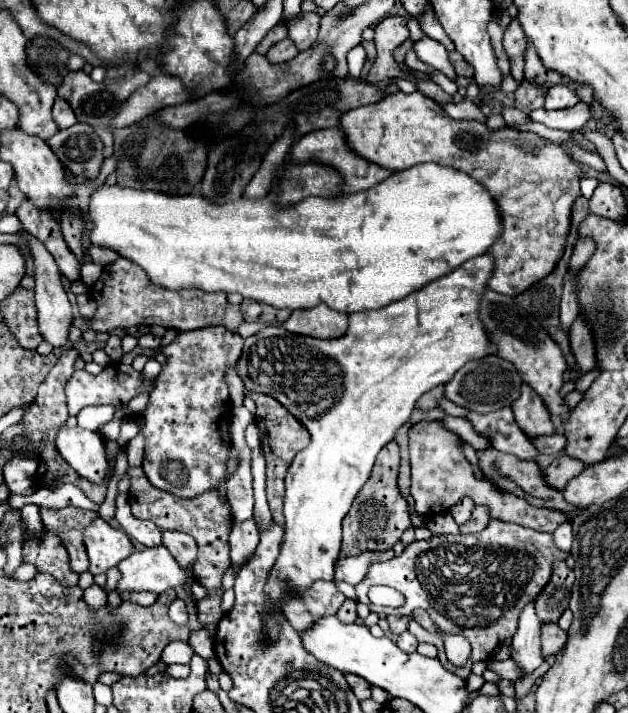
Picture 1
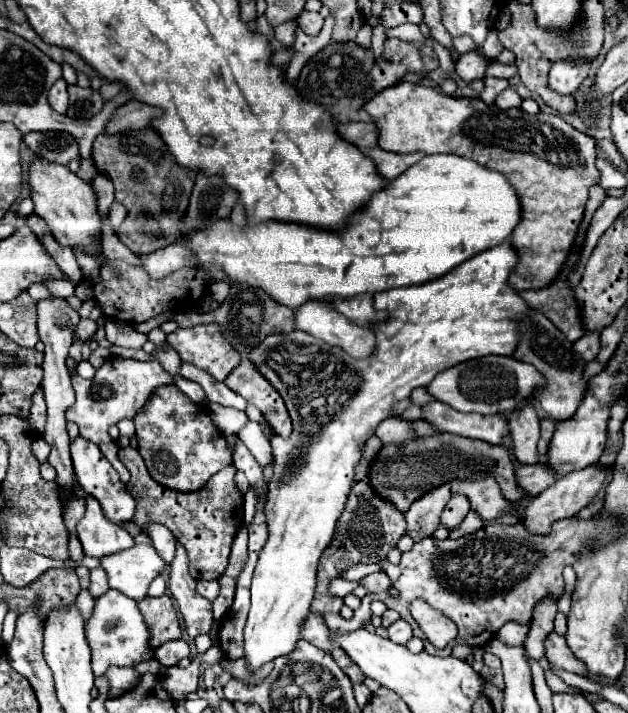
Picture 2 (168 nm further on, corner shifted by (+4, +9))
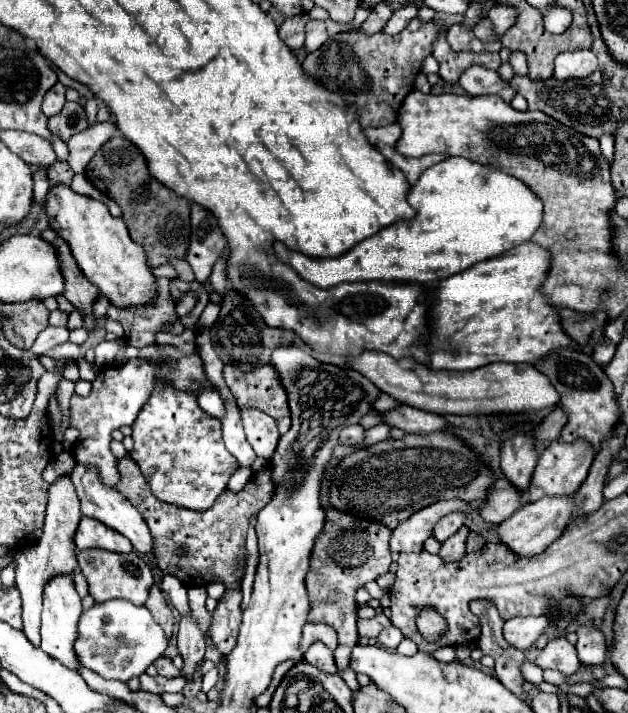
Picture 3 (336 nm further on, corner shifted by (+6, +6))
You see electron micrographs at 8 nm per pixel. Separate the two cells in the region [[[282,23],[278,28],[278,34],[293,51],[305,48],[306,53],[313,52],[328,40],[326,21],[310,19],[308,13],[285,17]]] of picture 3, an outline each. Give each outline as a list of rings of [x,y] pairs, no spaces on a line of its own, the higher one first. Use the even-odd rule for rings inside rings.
[[[308,13],[298,16],[285,17],[283,24],[278,28],[278,34],[293,51],[299,51],[304,48],[306,40],[306,24],[310,20]]]
[[[319,19],[308,20],[306,24],[306,40],[304,42],[306,53],[318,50],[327,40],[328,32],[326,30],[326,21]]]

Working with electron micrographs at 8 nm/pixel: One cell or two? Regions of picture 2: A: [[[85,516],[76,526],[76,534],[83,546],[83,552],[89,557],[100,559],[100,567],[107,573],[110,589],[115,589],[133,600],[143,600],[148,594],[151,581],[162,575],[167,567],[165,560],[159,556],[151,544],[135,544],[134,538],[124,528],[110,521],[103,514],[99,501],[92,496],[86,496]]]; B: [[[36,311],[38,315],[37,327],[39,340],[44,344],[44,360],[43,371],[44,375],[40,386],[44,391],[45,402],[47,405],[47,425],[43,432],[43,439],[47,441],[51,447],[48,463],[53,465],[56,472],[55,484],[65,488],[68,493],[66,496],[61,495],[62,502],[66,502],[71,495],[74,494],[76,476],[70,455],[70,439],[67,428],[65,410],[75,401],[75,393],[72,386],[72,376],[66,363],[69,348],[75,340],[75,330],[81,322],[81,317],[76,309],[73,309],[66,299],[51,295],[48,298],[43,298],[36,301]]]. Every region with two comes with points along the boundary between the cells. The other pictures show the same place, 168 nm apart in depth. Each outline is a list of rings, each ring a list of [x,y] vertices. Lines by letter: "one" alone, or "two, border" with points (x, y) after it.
A: two, border (135, 545), (133, 544), (100, 559)
B: one

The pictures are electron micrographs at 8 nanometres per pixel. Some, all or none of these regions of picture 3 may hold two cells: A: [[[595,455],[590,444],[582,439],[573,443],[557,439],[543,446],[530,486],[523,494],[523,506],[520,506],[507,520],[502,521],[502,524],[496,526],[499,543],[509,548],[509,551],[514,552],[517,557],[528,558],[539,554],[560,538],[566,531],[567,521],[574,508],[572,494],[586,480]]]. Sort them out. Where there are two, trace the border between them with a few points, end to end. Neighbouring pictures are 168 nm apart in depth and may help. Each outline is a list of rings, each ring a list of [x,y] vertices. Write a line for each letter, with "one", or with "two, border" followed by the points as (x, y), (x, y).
A: two, border (571, 496), (545, 495), (534, 501), (524, 503)

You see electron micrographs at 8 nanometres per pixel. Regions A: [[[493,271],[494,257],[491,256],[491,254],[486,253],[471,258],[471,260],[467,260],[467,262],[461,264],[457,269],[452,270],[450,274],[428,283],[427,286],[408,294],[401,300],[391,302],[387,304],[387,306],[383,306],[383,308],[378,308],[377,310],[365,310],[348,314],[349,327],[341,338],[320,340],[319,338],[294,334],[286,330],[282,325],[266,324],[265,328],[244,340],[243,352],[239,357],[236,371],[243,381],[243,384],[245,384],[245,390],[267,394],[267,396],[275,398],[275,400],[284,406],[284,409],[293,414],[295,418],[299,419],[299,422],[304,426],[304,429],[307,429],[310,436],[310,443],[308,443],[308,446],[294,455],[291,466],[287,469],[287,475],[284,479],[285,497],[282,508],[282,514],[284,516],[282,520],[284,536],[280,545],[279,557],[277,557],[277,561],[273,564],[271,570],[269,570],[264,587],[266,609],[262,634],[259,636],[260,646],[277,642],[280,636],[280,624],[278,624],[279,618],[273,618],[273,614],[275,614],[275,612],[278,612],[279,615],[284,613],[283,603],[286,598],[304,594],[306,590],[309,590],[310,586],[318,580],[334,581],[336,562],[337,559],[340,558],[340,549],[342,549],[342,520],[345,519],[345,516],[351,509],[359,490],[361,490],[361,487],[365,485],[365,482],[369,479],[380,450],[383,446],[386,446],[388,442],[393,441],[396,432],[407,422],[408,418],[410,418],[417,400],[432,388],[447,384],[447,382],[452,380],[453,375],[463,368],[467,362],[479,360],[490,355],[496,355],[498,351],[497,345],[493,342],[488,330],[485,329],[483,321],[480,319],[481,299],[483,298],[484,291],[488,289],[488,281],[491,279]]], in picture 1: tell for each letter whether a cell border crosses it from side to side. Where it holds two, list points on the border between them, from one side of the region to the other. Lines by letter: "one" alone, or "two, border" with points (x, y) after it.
A: one

